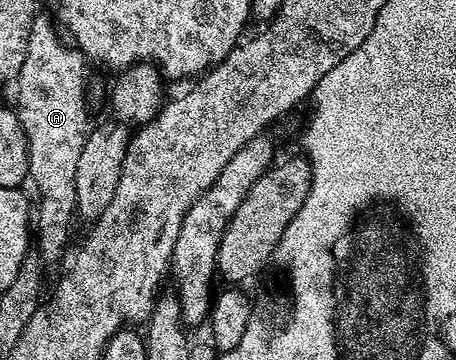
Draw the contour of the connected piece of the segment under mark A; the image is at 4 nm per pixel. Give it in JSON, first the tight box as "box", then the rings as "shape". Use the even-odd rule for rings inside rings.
{"box":[16,16,92,268],"shape":[[[45,16],[35,18],[32,32],[28,36],[28,56],[24,56],[24,68],[20,68],[16,79],[16,113],[26,133],[30,161],[29,181],[34,182],[39,194],[38,202],[36,198],[36,252],[41,256],[42,265],[46,268],[56,265],[66,254],[66,245],[70,242],[70,225],[76,222],[76,163],[80,161],[86,135],[92,130],[90,114],[86,111],[87,59],[80,50],[69,45],[66,47],[62,43],[63,35],[59,27],[51,22]]]}

